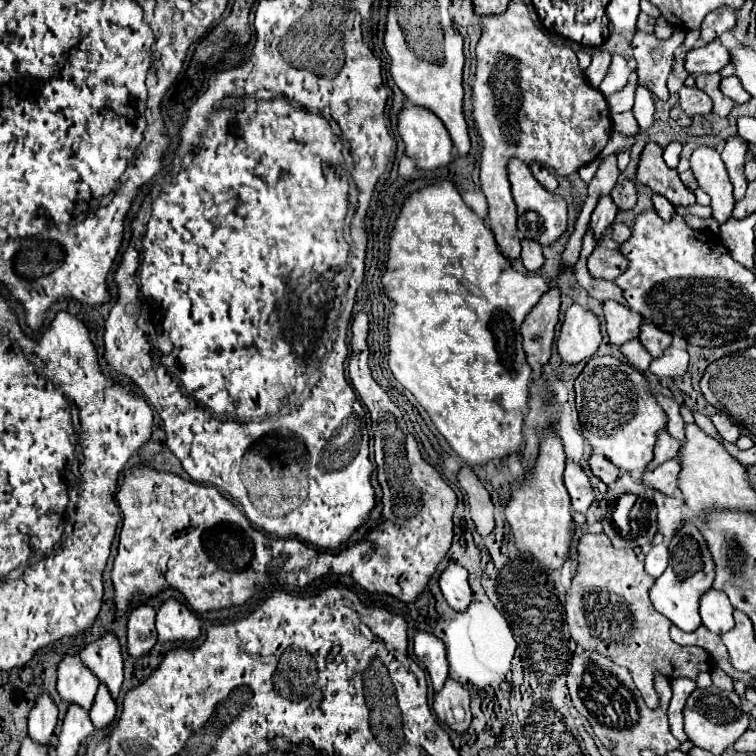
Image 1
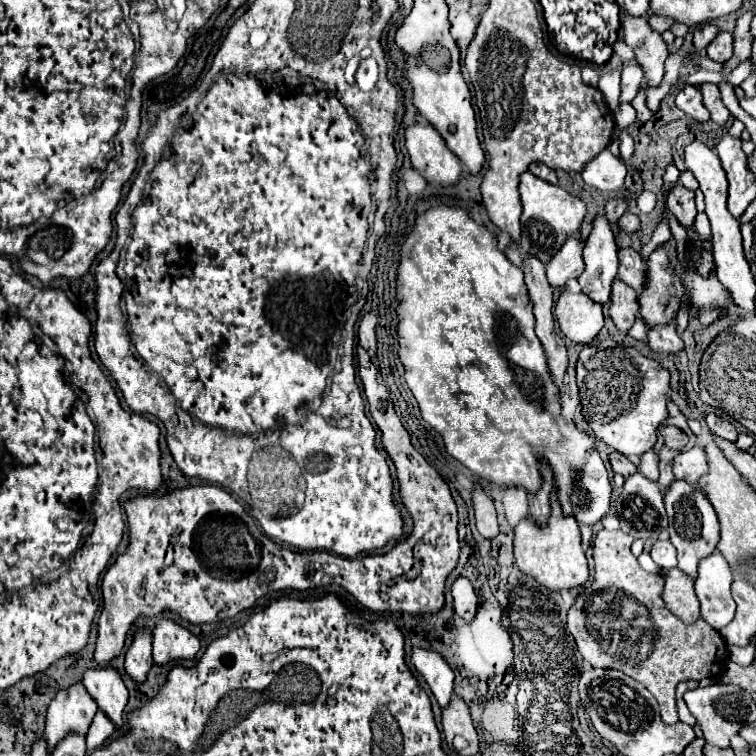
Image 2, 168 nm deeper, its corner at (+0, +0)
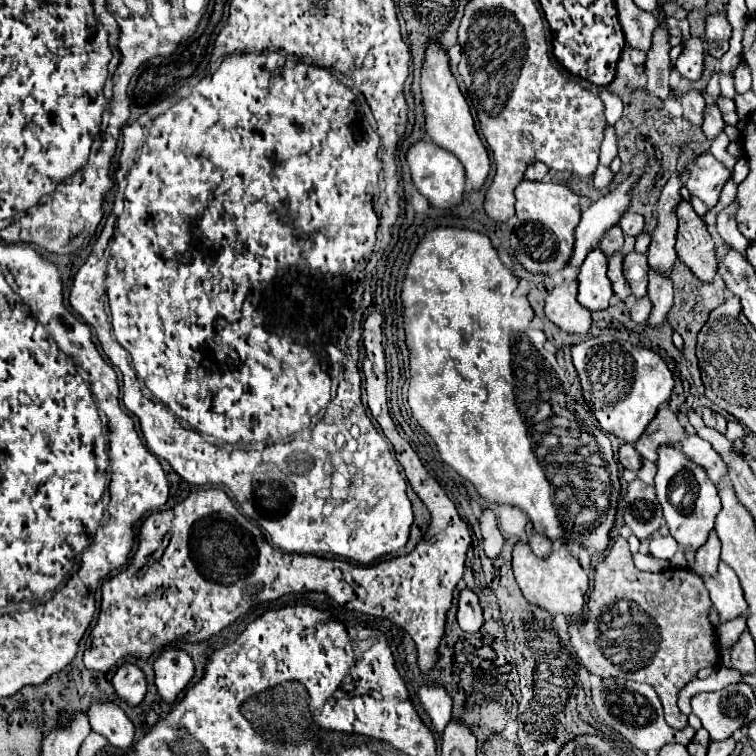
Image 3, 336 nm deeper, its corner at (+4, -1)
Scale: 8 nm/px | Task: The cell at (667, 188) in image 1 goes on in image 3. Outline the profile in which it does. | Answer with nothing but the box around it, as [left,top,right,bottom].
[676,200,716,282]

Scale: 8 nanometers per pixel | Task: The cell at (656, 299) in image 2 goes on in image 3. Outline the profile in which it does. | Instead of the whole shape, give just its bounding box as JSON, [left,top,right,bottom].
[648,172,684,272]

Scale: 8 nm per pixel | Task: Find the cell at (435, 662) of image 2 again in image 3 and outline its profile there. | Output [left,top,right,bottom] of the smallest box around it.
[418,684,452,734]

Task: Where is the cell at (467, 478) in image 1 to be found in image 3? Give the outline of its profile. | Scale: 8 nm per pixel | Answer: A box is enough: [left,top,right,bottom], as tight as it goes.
[480,510,504,558]

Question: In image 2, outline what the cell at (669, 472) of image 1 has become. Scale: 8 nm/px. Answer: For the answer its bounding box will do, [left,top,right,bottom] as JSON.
[672,445,708,481]

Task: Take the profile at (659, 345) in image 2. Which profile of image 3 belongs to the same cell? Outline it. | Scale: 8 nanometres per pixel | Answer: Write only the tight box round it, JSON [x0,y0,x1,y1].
[648,268,672,326]

